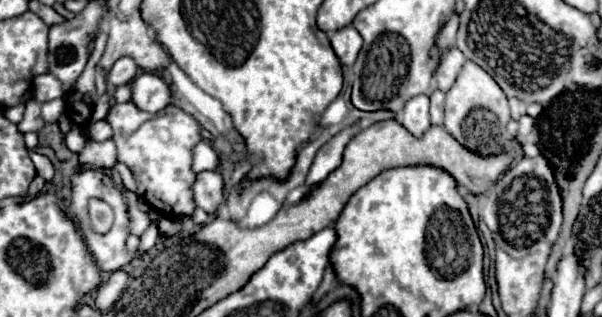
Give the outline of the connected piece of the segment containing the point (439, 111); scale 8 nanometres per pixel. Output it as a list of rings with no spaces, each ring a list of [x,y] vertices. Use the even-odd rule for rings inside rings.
[[[440,90],[430,96],[430,118],[434,126],[442,126],[444,122],[444,92]]]

